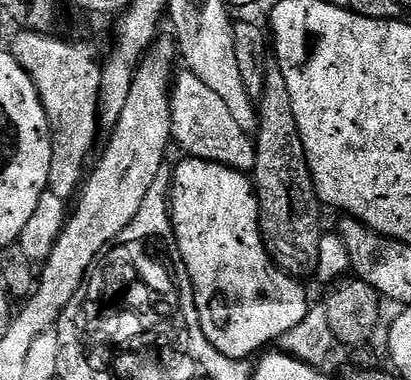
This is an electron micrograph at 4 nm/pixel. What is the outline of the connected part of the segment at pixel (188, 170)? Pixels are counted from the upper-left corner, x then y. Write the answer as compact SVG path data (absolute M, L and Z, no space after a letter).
M188 156L182 157L181 163L176 163L175 177L171 189L171 234L177 237L177 250L181 253L180 265L184 267L191 276L192 305L199 312L199 320L201 321L201 331L203 336L207 336L207 340L211 340L211 344L215 348L219 348L219 352L223 352L223 356L228 358L239 358L242 360L252 359L252 354L260 355L272 342L284 339L292 330L299 328L299 324L303 324L303 316L307 316L311 299L305 295L305 290L298 279L293 278L290 274L284 274L278 266L273 262L269 249L265 247L265 241L261 239L261 209L257 203L257 191L254 183L251 181L248 173L232 170L229 166L224 166L218 162L208 162L207 160L199 160Z

